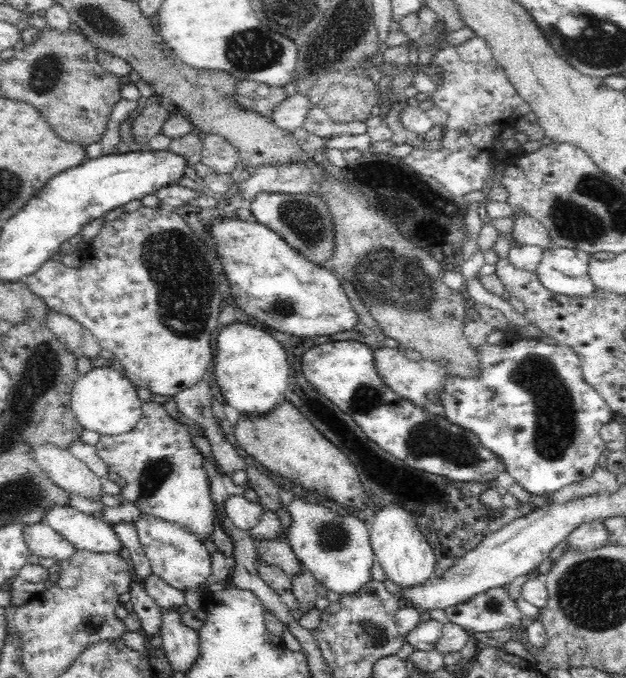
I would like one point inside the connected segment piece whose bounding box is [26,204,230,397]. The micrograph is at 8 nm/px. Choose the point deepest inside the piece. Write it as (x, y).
(151, 293)

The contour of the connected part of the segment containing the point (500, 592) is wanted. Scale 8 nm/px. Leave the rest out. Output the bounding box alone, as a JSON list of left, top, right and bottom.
[444,586,524,632]

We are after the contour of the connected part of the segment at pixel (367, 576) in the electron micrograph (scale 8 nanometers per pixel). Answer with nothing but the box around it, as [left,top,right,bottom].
[282,496,373,594]

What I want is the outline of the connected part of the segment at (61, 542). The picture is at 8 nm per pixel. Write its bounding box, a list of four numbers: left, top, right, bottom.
[23,523,77,561]

